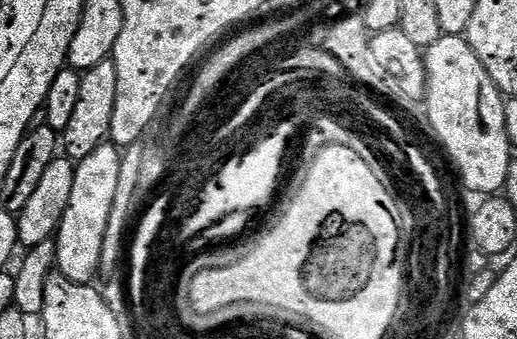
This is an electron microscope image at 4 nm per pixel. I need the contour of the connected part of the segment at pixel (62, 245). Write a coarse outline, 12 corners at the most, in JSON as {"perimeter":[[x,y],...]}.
{"perimeter":[[121,149],[76,164],[54,264],[70,282],[101,271]]}

